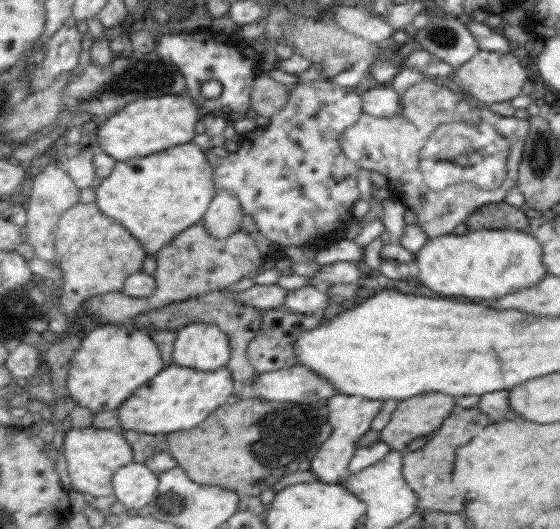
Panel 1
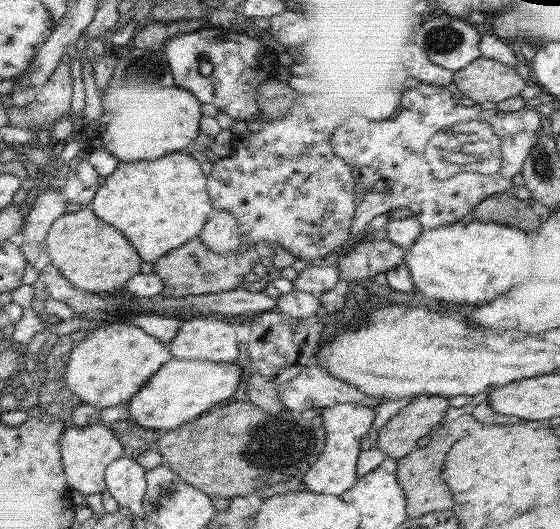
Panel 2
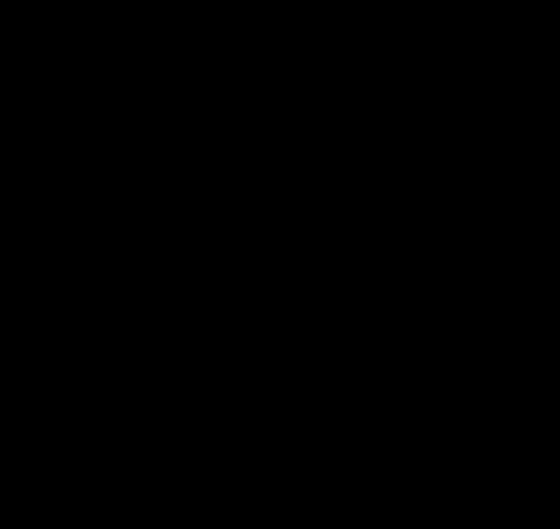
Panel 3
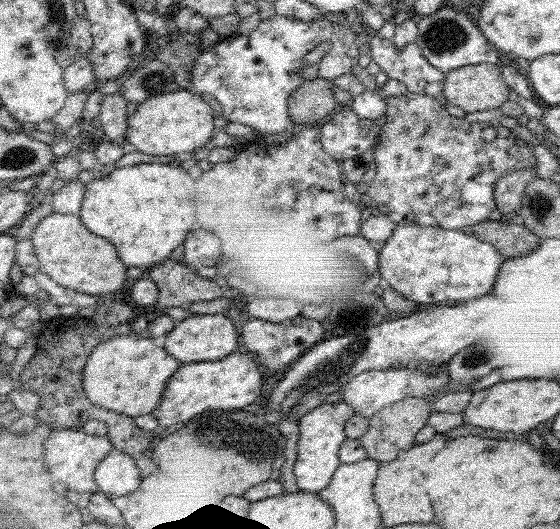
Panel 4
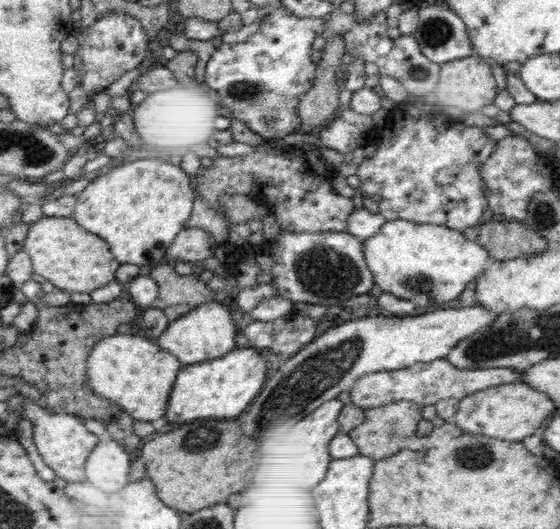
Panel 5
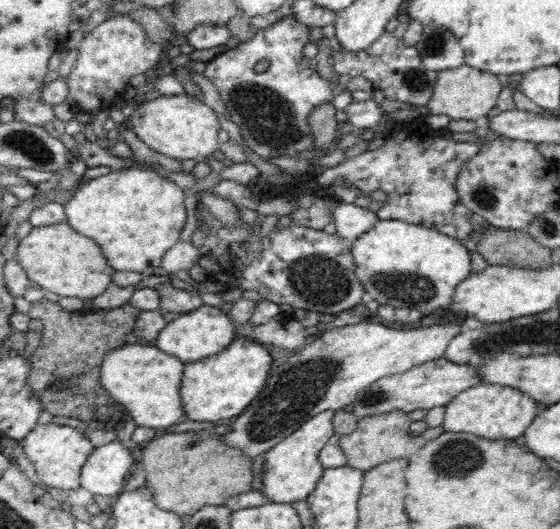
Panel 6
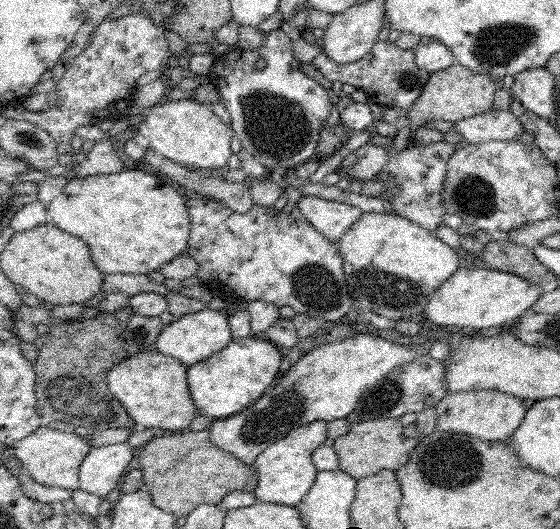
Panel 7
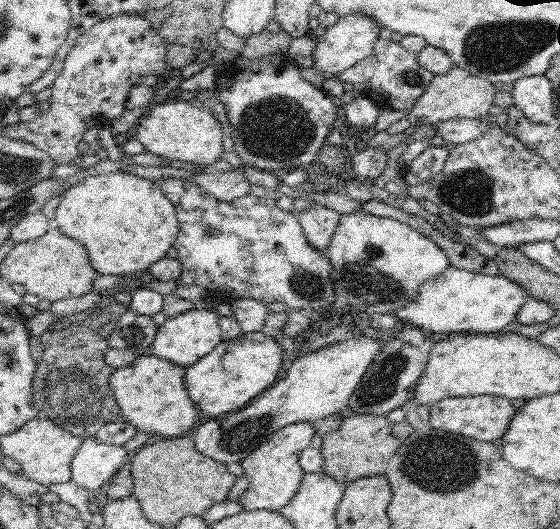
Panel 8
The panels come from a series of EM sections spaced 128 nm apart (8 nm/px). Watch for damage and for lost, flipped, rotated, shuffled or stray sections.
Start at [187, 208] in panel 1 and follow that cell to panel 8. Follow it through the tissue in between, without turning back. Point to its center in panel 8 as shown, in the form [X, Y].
[128, 223]

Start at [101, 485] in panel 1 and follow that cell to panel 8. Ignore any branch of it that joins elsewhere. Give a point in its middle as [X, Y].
[45, 451]

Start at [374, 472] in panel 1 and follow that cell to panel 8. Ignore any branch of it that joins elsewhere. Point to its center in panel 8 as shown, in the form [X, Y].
[315, 512]

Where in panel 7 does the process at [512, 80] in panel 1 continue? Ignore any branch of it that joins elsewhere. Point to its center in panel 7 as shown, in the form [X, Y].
[456, 93]

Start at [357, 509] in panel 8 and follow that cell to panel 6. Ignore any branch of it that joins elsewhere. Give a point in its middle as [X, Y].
[383, 509]

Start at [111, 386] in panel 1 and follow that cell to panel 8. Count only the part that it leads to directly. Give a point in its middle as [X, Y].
[153, 393]

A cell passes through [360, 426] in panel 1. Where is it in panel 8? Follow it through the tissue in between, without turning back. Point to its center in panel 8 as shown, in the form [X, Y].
[276, 476]

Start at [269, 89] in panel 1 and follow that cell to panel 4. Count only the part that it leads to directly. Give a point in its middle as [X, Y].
[317, 101]

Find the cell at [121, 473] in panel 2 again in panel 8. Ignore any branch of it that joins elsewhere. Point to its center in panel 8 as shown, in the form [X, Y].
[96, 464]

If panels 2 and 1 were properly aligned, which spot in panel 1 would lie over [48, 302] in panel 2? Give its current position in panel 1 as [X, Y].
[52, 307]

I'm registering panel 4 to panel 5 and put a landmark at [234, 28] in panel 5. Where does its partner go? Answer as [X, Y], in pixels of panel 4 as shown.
[235, 29]

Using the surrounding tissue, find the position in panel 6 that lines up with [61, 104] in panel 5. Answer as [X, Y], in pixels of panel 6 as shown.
[56, 108]

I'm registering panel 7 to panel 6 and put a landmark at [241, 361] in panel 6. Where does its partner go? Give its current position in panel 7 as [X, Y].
[246, 361]

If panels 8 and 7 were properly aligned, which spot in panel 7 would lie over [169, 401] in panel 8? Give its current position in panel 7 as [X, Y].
[172, 399]

